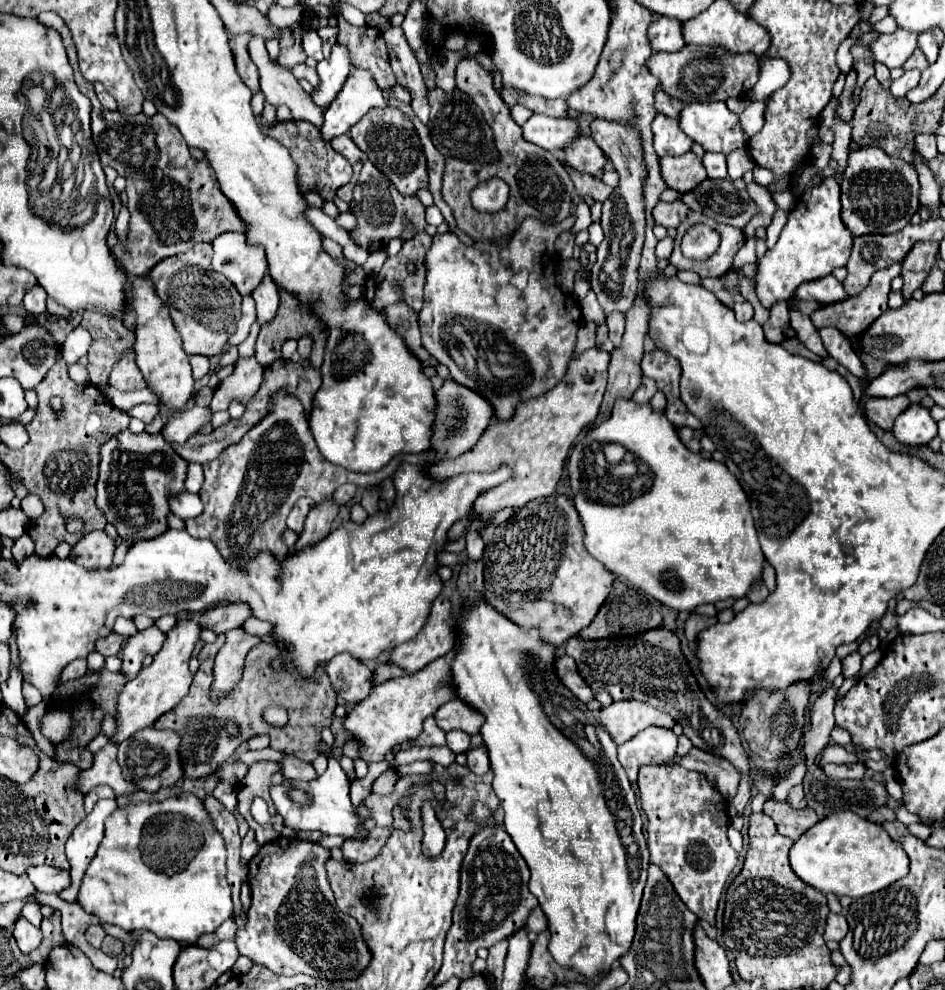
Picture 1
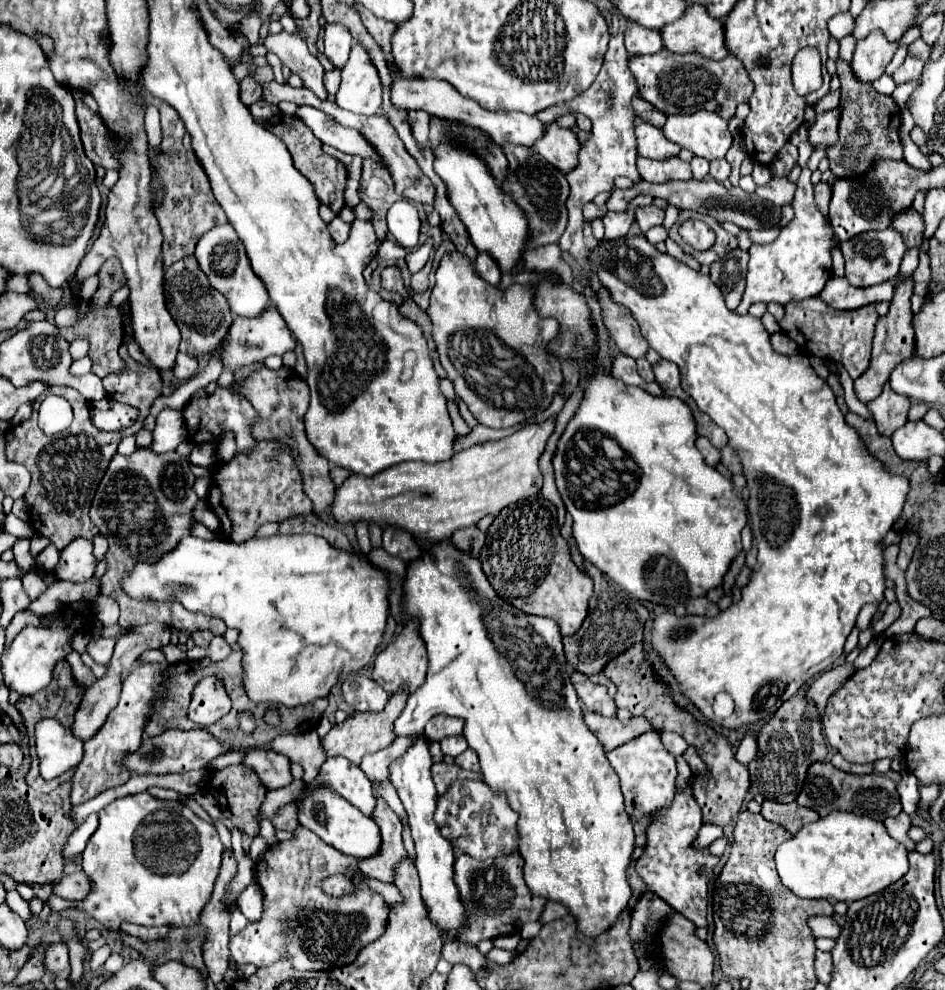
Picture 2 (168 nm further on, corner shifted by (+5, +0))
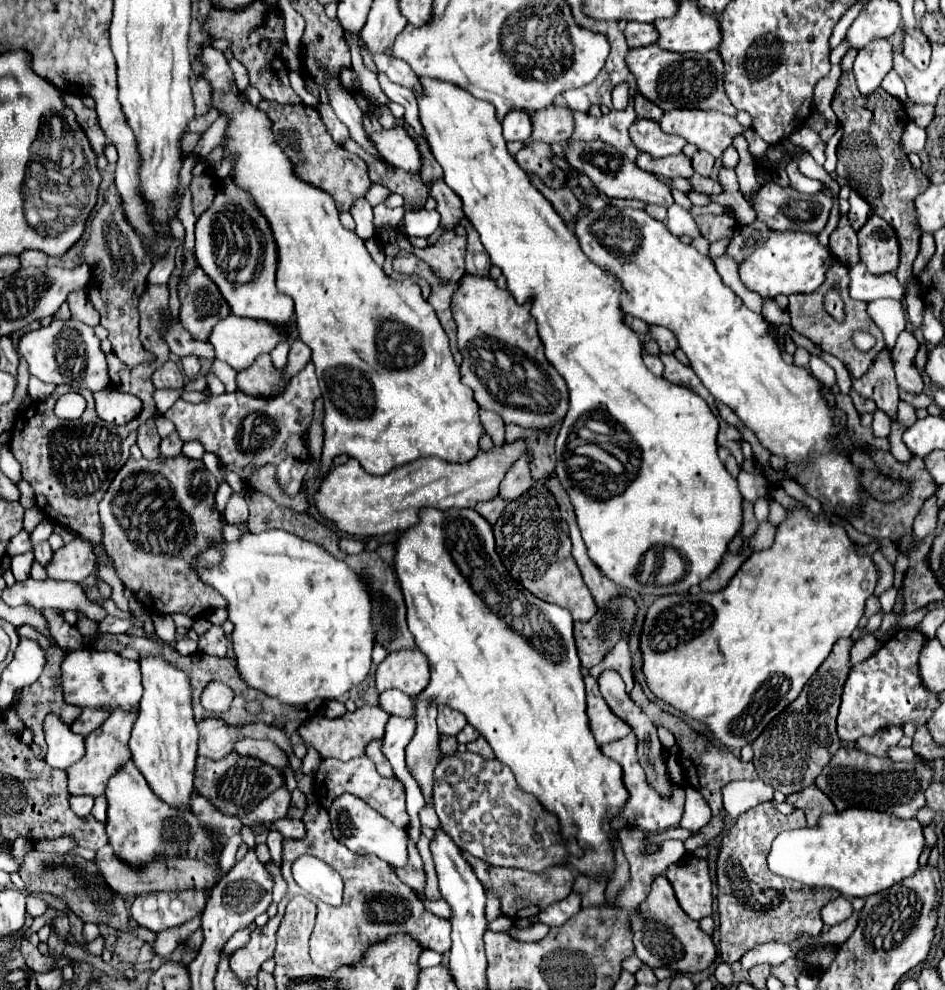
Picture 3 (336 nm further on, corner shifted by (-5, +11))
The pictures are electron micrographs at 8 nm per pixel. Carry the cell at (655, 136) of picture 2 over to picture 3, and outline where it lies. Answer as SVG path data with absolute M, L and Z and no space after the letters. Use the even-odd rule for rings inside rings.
M637 119L631 127L629 127L629 137L633 141L633 145L643 151L649 153L651 157L667 157L667 155L677 155L681 153L683 145L687 143L685 139L677 137L677 135L667 135L659 129L659 125L655 121L649 119Z

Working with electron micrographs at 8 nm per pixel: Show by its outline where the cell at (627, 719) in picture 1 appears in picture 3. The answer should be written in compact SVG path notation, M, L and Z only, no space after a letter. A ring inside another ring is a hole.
M587 697L587 715L589 715L589 727L591 733L595 735L597 745L605 745L611 743L615 739L625 737L627 733L631 733L629 725L621 719L617 719L617 715L613 715L605 703L605 699L601 697Z

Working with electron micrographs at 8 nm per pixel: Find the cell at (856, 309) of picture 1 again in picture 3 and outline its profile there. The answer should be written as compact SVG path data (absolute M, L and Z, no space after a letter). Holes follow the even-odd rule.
M833 259L833 263L829 265L829 273L827 273L827 277L825 277L825 283L823 283L817 291L813 291L813 293L809 293L809 295L793 295L793 297L789 297L789 307L787 307L787 311L791 313L793 331L797 331L799 335L805 335L805 337L811 339L815 345L819 345L825 353L837 357L837 359L845 365L845 369L849 371L849 377L851 377L851 379L859 379L859 377L863 377L863 375L869 371L869 367L873 365L875 357L885 349L885 341L883 341L881 329L873 323L873 319L871 319L869 313L867 313L867 303L855 303L855 301L849 297L848 284L850 278L848 271L848 267L839 263L837 259ZM837 286L843 301L845 301L845 321L843 321L843 323L837 323L837 321L823 309L823 297L825 297L825 293L827 293L831 287ZM859 329L861 329L861 331L869 331L869 333L877 339L877 345L875 345L869 353L859 353L859 351L851 345L851 335L853 335L855 331L859 331Z

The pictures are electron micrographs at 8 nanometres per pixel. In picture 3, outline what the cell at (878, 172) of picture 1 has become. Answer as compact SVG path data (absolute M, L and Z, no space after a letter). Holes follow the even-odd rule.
M851 191L851 197L849 197L849 203L851 203L851 209L849 209L849 223L853 227L853 231L861 229L861 225L865 225L865 221L873 215L871 207L857 195L857 191Z

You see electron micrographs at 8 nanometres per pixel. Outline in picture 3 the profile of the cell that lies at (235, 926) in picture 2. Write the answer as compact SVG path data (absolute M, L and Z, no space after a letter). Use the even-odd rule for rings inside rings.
M241 929L241 931L237 931L237 933L225 943L225 947L223 947L221 953L223 953L225 957L229 957L233 951L237 951L239 947L243 947L247 941L249 941L249 929Z

